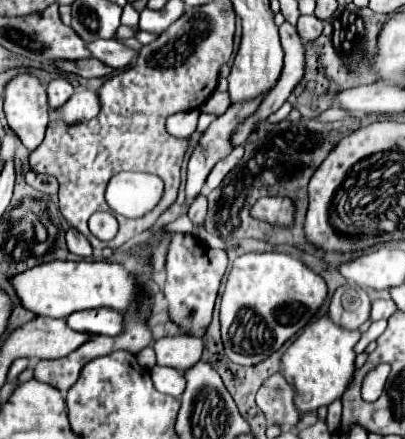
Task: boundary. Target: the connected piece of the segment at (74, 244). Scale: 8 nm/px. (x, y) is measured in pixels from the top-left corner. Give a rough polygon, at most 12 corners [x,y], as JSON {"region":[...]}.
{"region":[[71,228],[67,234],[69,252],[89,258],[93,248],[81,232]]}

